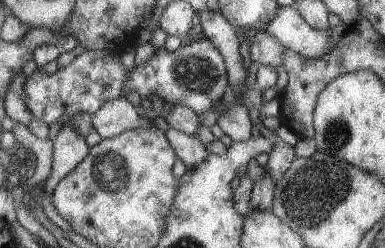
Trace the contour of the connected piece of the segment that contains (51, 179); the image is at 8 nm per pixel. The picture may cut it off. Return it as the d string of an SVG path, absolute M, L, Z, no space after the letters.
M65 119L57 136L52 142L52 164L47 180L45 180L42 190L46 196L51 196L59 180L69 172L89 151L84 137L76 134L71 120Z

